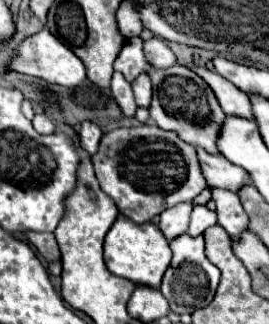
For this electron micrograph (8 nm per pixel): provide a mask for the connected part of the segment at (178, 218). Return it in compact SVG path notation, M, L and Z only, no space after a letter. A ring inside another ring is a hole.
M179 203L175 207L165 209L159 215L159 227L161 227L163 235L167 237L167 241L171 241L171 239L175 239L187 231L191 209L193 209L191 203Z

